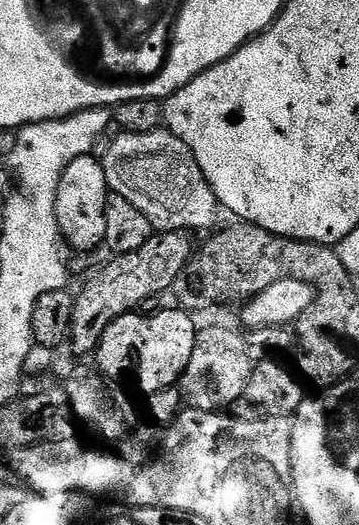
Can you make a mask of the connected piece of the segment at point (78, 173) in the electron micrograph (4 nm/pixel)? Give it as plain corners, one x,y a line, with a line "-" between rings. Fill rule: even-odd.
86,155
75,159
63,171
57,188
55,211
57,224
61,226
61,236
77,249
93,249
104,242
107,235
107,203
111,196
111,186
105,174
104,164
96,161
96,156

